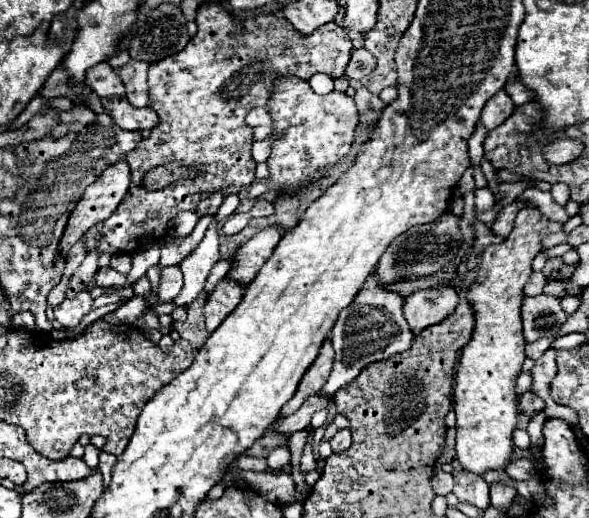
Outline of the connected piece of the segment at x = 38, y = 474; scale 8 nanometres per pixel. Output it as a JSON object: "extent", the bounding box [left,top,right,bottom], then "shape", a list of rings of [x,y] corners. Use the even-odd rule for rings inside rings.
{"extent":[23,454,93,492],"shape":[[[29,454],[25,458],[25,468],[33,470],[33,486],[23,486],[25,492],[33,492],[45,482],[73,482],[87,478],[93,470],[79,458],[67,458],[65,462],[53,462],[43,456]]]}

